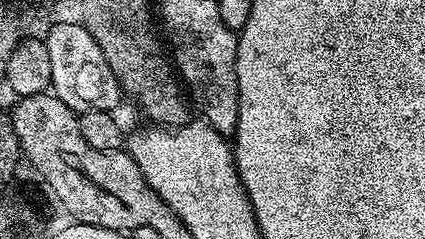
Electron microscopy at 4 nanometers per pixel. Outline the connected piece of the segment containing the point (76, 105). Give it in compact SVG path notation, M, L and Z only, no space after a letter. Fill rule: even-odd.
M57 20L44 42L46 51L50 51L51 92L62 99L66 107L76 110L80 115L115 110L115 105L122 98L120 84L102 47L94 43L94 35L90 35L90 31L86 31L82 23L76 22L75 25L72 21Z

